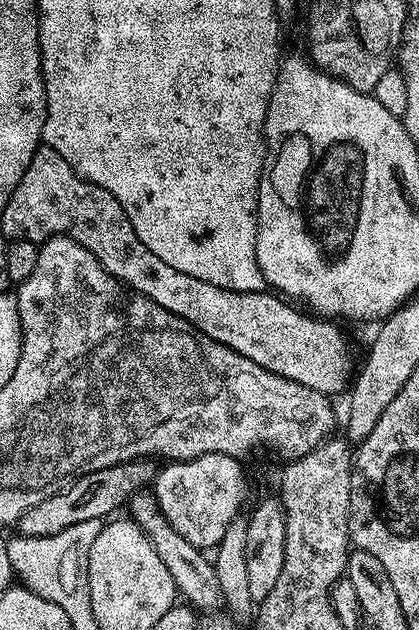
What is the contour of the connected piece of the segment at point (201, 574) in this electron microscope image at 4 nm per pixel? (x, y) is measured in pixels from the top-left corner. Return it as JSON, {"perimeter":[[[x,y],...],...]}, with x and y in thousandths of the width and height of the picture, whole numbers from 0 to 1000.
{"perimeter":[[[334,781],[315,789],[305,803],[310,824],[337,840],[353,852],[379,879],[379,886],[389,890],[389,898],[408,910],[411,922],[418,924],[425,944],[451,957],[463,967],[465,963],[484,968],[482,971],[513,971],[530,963],[535,952],[530,949],[530,932],[523,930],[520,913],[513,911],[506,890],[496,881],[470,870],[461,862],[446,860],[442,854],[415,837],[408,837],[389,816],[377,810],[372,789],[356,781]]]}

